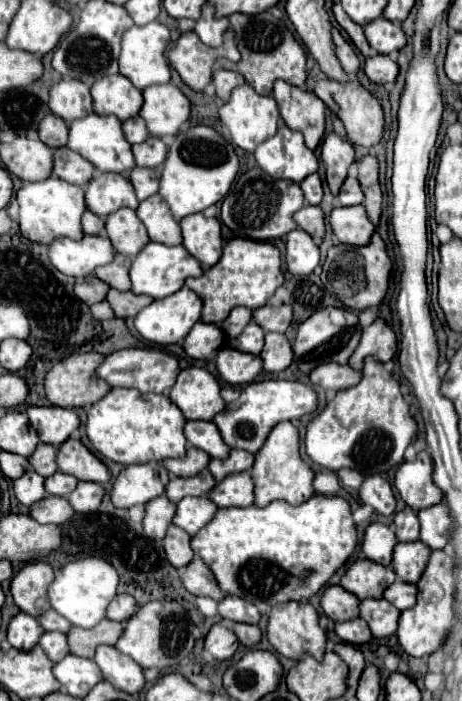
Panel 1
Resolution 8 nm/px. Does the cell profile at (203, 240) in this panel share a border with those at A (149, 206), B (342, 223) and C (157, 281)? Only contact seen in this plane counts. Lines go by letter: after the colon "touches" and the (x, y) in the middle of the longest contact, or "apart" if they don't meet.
A: touches (181, 232)
B: apart
C: touches (193, 255)

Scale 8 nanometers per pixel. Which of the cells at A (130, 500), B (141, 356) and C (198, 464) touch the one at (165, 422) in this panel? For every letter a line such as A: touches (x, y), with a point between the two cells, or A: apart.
A: touches (143, 463)
B: touches (140, 391)
C: touches (178, 456)

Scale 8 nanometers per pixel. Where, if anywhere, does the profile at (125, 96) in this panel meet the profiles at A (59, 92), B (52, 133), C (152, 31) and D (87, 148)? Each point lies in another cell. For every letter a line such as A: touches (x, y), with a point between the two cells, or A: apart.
A: touches (91, 99)
B: apart
C: touches (130, 81)
D: touches (109, 114)

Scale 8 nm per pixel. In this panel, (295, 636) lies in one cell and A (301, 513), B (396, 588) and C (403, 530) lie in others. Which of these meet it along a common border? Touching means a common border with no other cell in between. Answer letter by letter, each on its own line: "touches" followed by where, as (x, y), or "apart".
A: touches (289, 601)
B: apart
C: apart

